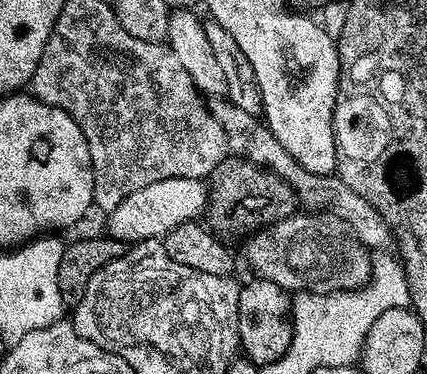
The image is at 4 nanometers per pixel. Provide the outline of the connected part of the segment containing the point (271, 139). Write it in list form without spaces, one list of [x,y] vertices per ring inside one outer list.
[[[212,99],[209,109],[211,117],[219,123],[225,134],[230,155],[237,156],[240,160],[253,162],[257,166],[277,174],[285,182],[289,182],[289,186],[295,192],[296,201],[302,207],[304,204],[307,207],[304,209],[308,213],[335,213],[350,226],[355,237],[369,250],[387,250],[390,245],[392,247],[393,235],[385,218],[381,218],[381,214],[377,214],[377,210],[373,210],[373,206],[369,206],[369,202],[365,202],[365,198],[361,198],[361,194],[353,194],[353,190],[349,190],[349,186],[345,186],[345,182],[339,175],[313,174],[309,170],[305,170],[299,165],[297,158],[293,158],[293,154],[289,154],[289,150],[285,150],[285,146],[281,146],[281,142],[277,142],[277,134],[273,134],[273,130],[269,130],[266,122],[259,116],[241,110],[241,106],[231,103],[230,100]]]

